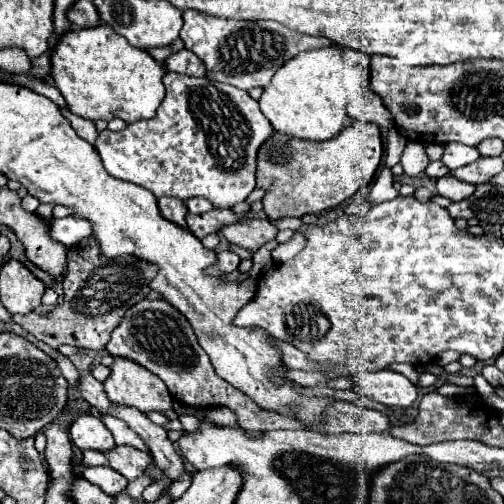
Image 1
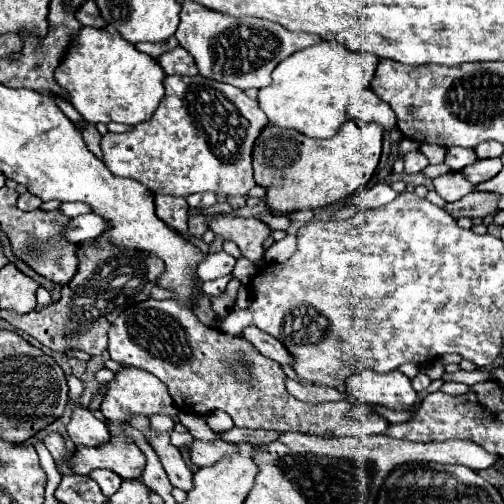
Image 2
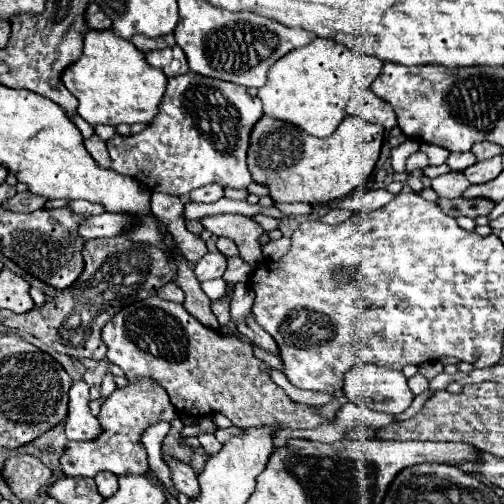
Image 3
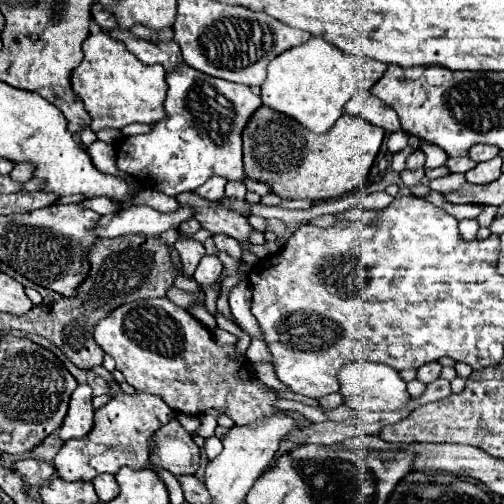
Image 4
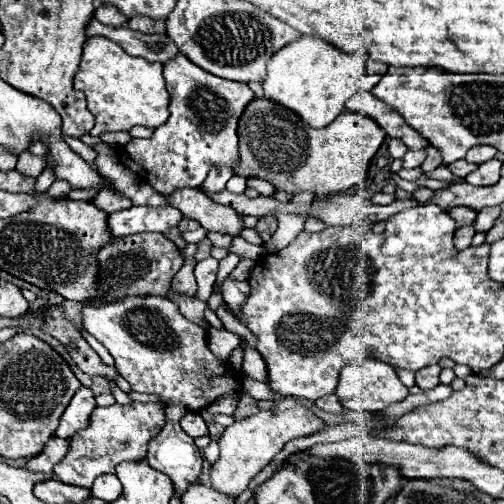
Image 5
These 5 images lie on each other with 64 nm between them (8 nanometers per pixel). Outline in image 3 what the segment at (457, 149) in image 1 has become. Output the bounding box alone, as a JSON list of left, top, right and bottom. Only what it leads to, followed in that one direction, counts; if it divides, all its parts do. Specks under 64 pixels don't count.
[446,152,476,172]

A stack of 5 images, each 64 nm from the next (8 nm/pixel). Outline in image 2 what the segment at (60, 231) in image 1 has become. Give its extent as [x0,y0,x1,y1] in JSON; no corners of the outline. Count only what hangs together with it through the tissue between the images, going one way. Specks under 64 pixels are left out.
[64,214,108,244]

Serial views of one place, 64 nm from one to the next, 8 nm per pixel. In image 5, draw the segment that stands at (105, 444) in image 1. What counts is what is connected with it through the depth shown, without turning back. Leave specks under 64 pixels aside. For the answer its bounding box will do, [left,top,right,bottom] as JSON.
[56,388,96,438]

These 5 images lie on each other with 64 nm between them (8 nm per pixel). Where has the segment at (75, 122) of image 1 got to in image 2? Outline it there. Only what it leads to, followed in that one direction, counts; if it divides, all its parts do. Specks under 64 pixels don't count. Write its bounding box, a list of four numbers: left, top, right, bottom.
[82,124,102,160]

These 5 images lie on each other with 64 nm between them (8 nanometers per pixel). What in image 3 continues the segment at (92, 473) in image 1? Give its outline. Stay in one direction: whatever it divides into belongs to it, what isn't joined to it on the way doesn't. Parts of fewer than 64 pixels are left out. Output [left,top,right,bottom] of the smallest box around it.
[96,472,118,498]

